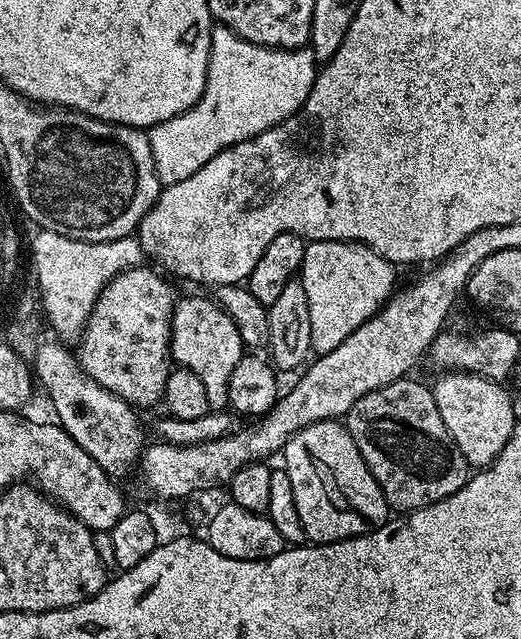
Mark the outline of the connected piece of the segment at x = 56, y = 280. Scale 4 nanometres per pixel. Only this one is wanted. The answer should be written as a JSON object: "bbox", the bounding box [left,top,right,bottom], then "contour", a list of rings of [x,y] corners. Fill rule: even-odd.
{"bbox":[30,230,143,340],"contour":[[[39,230],[37,234],[30,243],[30,255],[34,258],[32,268],[36,271],[38,285],[42,290],[45,322],[49,325],[51,323],[63,335],[59,335],[63,340],[77,340],[100,293],[121,271],[143,262],[142,247],[134,237],[89,243],[51,231]]]}

